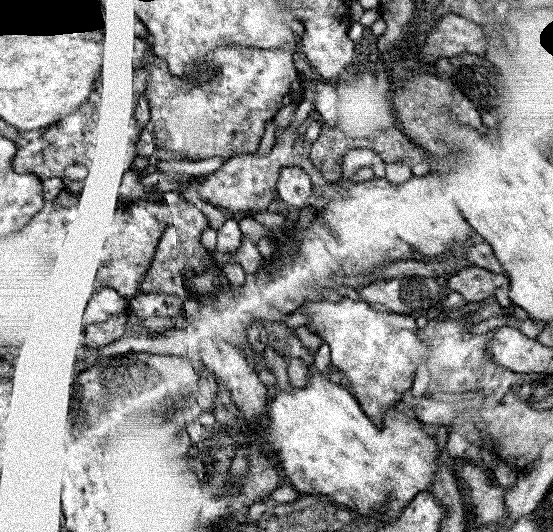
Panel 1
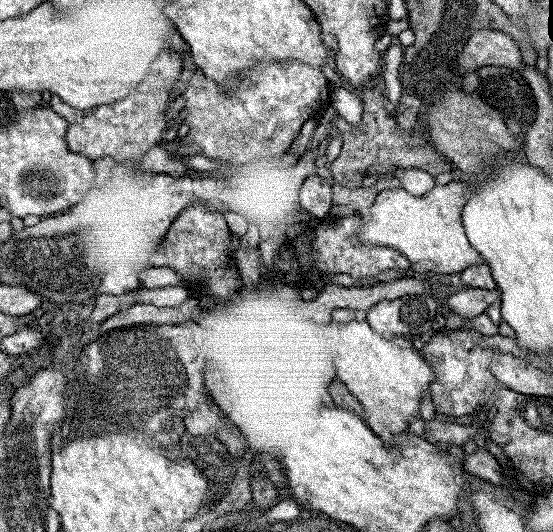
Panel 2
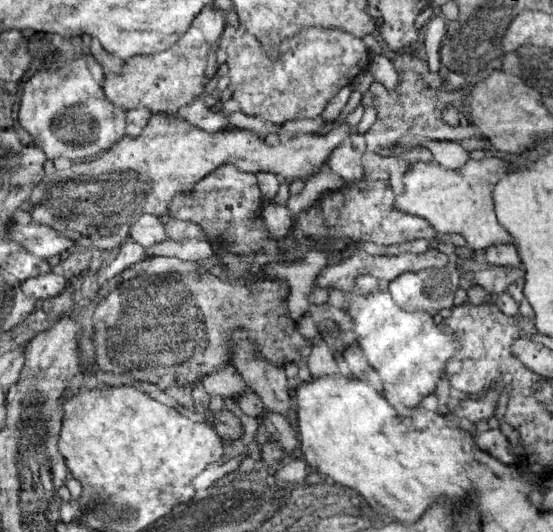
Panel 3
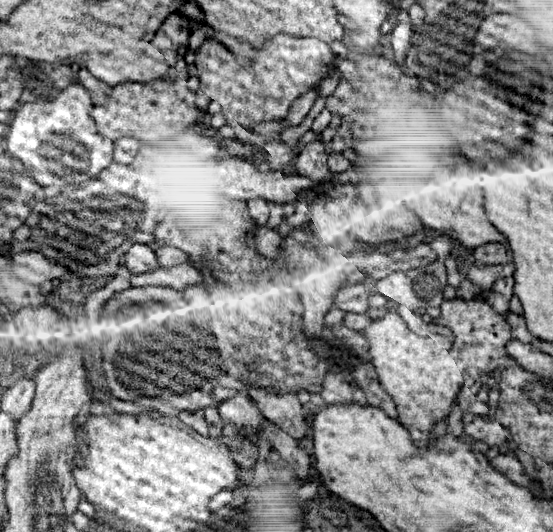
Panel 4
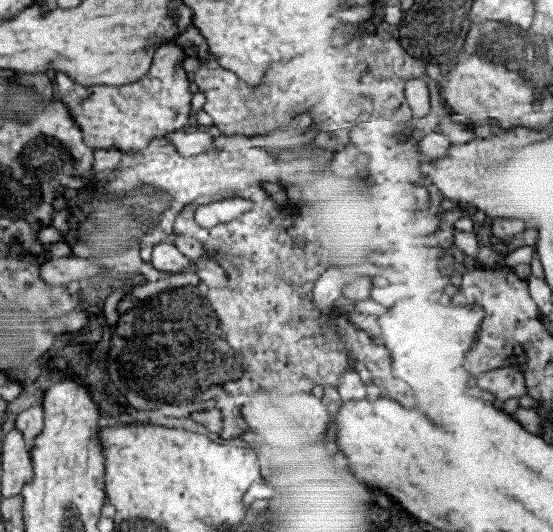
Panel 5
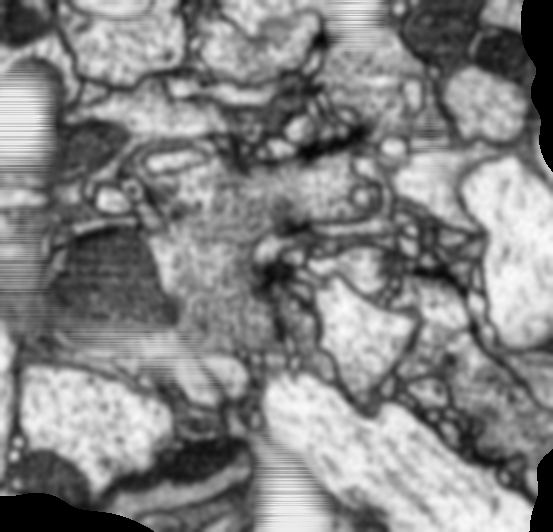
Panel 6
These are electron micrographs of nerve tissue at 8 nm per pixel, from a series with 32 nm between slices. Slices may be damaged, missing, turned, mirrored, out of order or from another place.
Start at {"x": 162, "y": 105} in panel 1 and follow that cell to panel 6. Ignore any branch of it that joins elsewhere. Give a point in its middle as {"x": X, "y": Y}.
{"x": 228, "y": 53}

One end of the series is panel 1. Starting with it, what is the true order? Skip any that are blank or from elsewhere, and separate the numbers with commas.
1, 2, 3, 4, 5, 6

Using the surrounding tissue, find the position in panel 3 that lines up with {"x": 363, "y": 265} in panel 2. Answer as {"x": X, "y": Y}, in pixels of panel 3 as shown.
{"x": 390, "y": 235}

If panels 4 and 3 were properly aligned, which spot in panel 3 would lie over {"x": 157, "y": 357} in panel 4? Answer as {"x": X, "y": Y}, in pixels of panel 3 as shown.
{"x": 145, "y": 335}

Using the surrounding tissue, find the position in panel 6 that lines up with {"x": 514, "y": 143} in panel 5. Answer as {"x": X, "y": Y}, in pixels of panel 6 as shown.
{"x": 470, "y": 155}

